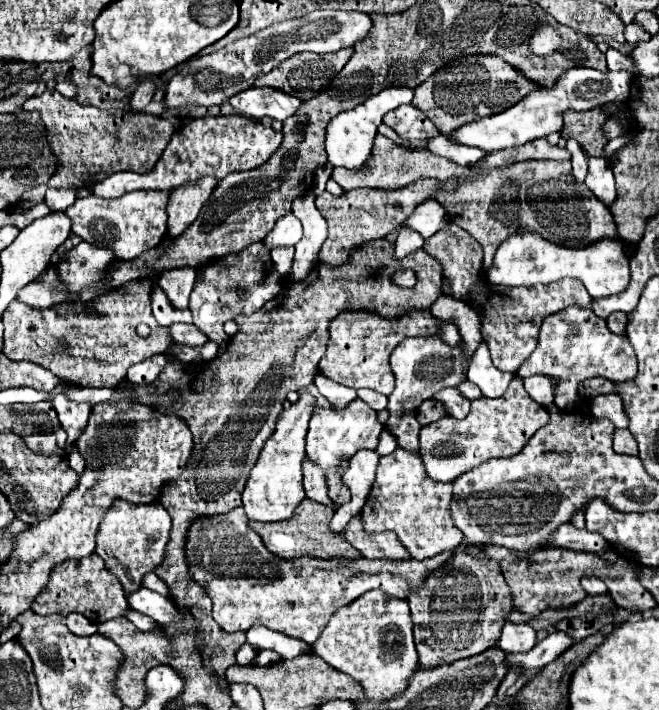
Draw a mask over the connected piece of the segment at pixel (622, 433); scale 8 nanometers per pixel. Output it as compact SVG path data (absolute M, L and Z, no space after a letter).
M615 430L613 434L613 450L621 454L637 454L637 442L629 430Z

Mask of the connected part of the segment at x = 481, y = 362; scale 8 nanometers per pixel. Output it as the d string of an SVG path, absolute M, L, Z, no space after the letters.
M481 342L479 348L477 348L477 352L473 352L473 360L469 364L467 378L481 388L483 396L497 398L497 396L501 396L507 390L513 374L507 374L507 372L497 370L493 366L493 362L491 362L487 344Z

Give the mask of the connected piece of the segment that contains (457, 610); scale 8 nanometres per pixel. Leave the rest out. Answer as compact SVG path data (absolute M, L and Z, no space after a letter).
M457 552L443 568L435 570L425 586L407 598L419 664L429 670L497 646L507 612L513 610L511 592L497 562Z

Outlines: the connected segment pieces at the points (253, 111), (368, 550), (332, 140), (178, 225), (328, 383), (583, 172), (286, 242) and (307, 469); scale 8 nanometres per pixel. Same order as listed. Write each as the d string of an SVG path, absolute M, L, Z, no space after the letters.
M247 88L245 92L239 92L233 96L231 106L235 108L237 114L261 120L261 118L271 118L271 120L287 120L297 112L301 106L301 100L295 96L289 96L277 88Z
M359 516L345 526L345 538L363 554L363 558L397 558L409 560L409 550L401 544L395 532L365 534Z
M405 86L385 88L379 94L365 100L363 104L355 106L353 110L337 114L327 126L327 158L329 158L329 164L331 166L343 166L347 170L361 170L367 164L367 160L371 158L373 140L375 140L375 134L377 134L377 128L379 128L383 116L401 104L411 104L411 100L413 100L411 88L405 88Z
M203 178L199 180L199 184L181 186L169 196L167 234L171 238L181 236L181 232L185 232L185 228L189 228L193 220L197 220L201 208L207 204L215 186L217 186L215 178Z
M323 374L315 376L315 386L319 388L319 392L335 406L335 408L343 408L347 402L357 398L357 392L351 388L345 388L341 384L335 384L333 380L325 378Z
M575 139L566 142L566 148L571 153L572 174L578 182L584 182L588 172L588 159L585 152Z
M287 214L281 220L277 220L275 228L263 238L263 244L267 250L273 250L279 246L295 246L299 240L301 240L301 222L293 214Z
M306 455L303 460L303 487L306 496L325 506L335 508L334 503L327 495L325 476L321 469L316 469L313 462Z

